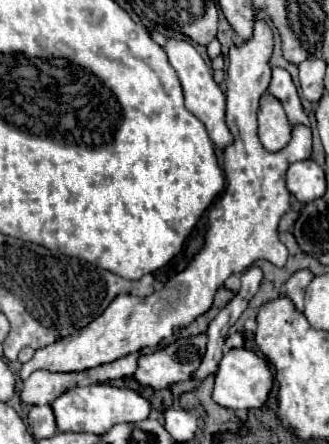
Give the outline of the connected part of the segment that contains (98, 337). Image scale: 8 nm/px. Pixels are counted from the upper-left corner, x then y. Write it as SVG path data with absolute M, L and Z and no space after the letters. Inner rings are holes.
M255 20L253 38L249 42L243 42L241 46L233 46L229 50L229 68L227 68L227 112L225 122L233 134L233 142L223 150L223 170L227 176L227 188L223 196L211 206L207 214L207 232L205 232L205 244L195 254L195 258L189 262L189 266L167 280L165 290L153 292L145 298L135 296L119 296L115 298L107 310L95 318L91 324L87 324L81 330L75 330L71 336L61 338L59 342L53 342L45 348L39 348L35 356L21 366L19 376L25 380L35 370L51 370L51 372L81 372L93 366L101 366L113 360L119 360L127 354L139 352L143 348L157 346L163 338L171 338L175 332L179 332L183 326L191 324L199 314L205 314L211 308L213 296L217 288L231 276L231 274L243 274L255 260L269 260L275 266L285 266L287 262L287 248L279 240L279 220L281 216L291 208L291 192L285 186L285 172L289 164L299 160L309 160L311 156L311 128L309 126L295 126L291 142L281 152L267 152L258 138L257 112L259 98L267 91L267 82L271 80L272 68L269 68L269 58L273 50L273 34L267 22Z

